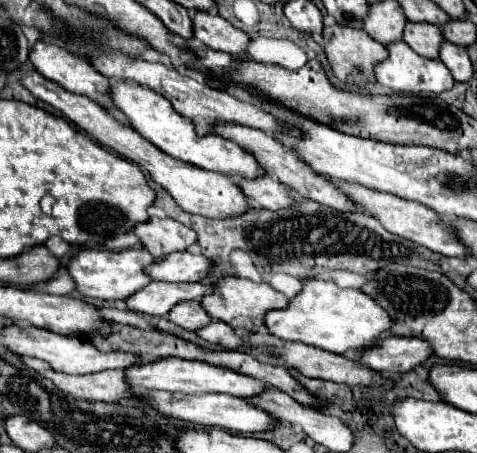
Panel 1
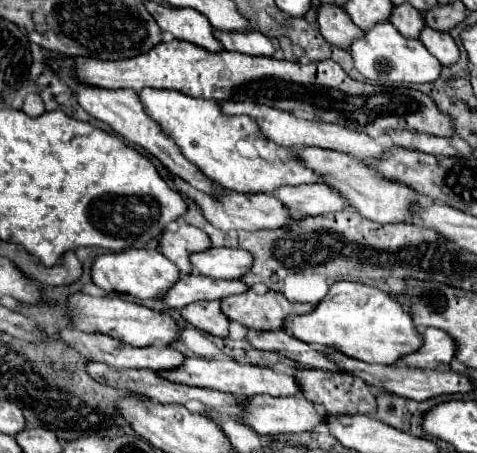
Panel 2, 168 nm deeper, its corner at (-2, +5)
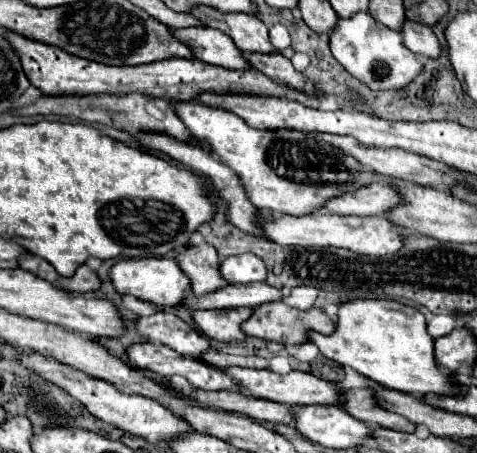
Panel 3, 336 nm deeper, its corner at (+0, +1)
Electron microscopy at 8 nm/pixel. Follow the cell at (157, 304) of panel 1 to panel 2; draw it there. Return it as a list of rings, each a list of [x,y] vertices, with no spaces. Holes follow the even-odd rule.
[[[181,274],[179,280],[159,300],[167,308],[181,310],[183,306],[199,300],[221,300],[233,294],[245,292],[247,286],[241,280],[215,280],[207,276]]]

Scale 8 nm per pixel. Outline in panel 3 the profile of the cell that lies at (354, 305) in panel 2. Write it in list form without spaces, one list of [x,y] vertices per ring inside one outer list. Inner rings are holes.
[[[353,300],[339,306],[337,330],[329,336],[311,334],[321,354],[341,366],[349,366],[375,380],[383,388],[415,396],[455,396],[459,384],[455,376],[443,374],[435,360],[435,340],[427,334],[425,316],[395,300]]]

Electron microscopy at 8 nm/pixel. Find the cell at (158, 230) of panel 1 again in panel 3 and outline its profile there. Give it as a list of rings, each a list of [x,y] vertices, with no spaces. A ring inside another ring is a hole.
[[[209,244],[193,246],[185,254],[179,254],[177,262],[179,262],[181,270],[189,276],[193,294],[197,294],[197,296],[217,292],[229,284],[229,282],[225,282],[225,278],[219,272],[221,262],[219,262],[217,250]]]

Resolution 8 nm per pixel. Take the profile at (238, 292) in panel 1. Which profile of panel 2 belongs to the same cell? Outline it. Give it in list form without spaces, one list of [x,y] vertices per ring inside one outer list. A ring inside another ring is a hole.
[[[251,288],[221,300],[223,314],[251,330],[277,330],[287,316],[307,314],[311,308],[313,304],[289,302],[281,292],[267,290],[265,294],[257,294]]]

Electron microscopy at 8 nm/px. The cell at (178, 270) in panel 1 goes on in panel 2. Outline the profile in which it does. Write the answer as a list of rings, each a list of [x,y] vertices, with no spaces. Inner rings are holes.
[[[209,248],[189,256],[193,272],[209,278],[241,278],[251,268],[251,254],[239,248]]]

